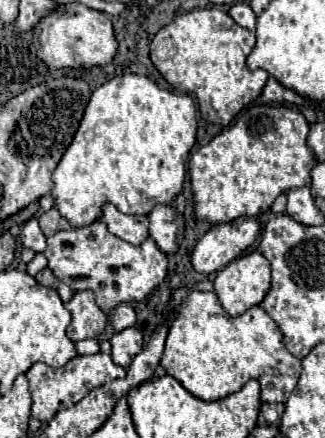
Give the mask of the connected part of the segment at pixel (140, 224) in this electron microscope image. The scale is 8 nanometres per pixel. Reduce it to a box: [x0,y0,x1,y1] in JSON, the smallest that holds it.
[102,203,148,245]

